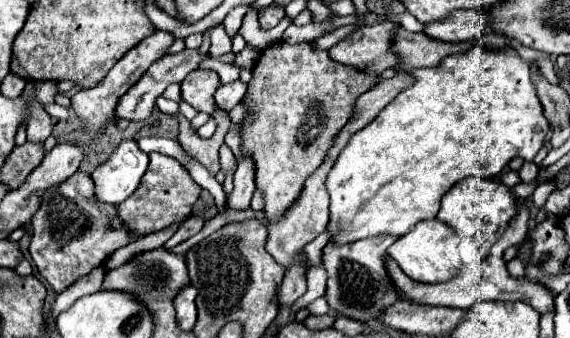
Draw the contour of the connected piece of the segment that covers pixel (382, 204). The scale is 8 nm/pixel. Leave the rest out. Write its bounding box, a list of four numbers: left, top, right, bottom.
[327,46,549,246]

